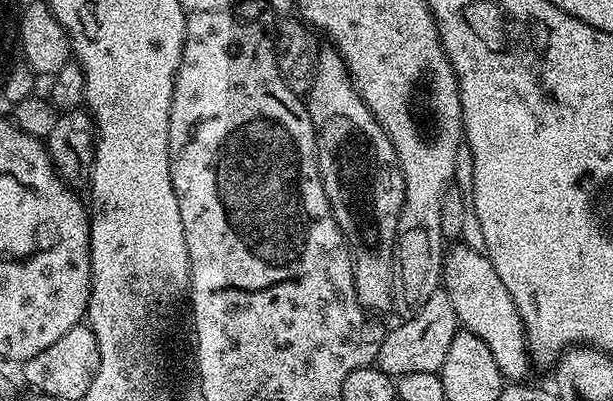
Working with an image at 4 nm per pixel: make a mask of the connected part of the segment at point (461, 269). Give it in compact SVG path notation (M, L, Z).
M456 243L444 255L444 271L442 274L443 292L450 295L450 303L454 303L456 320L467 332L478 335L490 351L494 351L494 363L498 363L500 374L512 383L525 380L530 366L528 340L524 334L522 315L518 315L518 307L506 291L506 283L502 283L498 271L494 271L494 263L487 252L476 253L469 245Z

